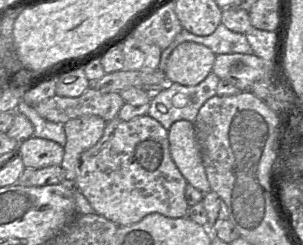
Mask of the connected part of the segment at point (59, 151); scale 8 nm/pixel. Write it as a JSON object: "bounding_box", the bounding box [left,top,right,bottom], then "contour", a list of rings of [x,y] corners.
{"bounding_box":[18,137,64,168],"contour":[[[31,137],[20,142],[18,151],[27,168],[45,168],[62,164],[64,147],[43,138]]]}

